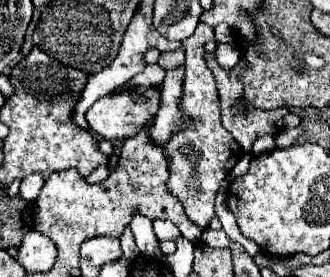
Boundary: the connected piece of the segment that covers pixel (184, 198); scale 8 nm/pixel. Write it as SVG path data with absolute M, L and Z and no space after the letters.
M200 24L196 32L182 42L186 50L186 78L184 78L184 96L180 102L182 114L194 120L186 130L176 132L170 142L166 144L166 156L170 158L170 182L168 190L182 202L186 216L200 228L206 228L208 222L214 218L214 198L218 194L220 182L228 176L234 164L244 154L236 140L226 132L220 124L220 98L216 90L214 76L204 60L204 46L206 42L214 40L214 28Z

